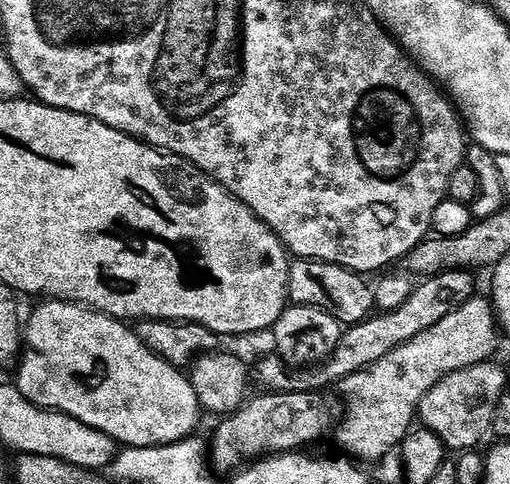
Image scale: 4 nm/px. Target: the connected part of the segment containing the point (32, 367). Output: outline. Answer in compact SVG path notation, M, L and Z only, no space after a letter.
M44 299L41 302L33 311L32 318L29 321L27 318L26 348L18 366L18 384L24 398L40 409L66 413L110 435L124 447L169 445L197 432L202 406L191 380L179 368L148 349L136 331L125 322L89 309L87 305L63 299Z

